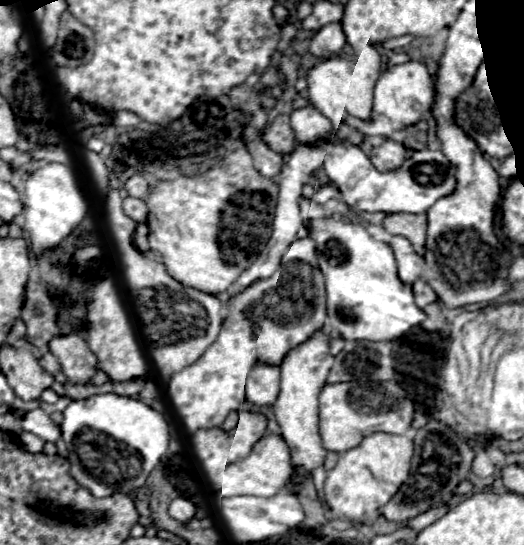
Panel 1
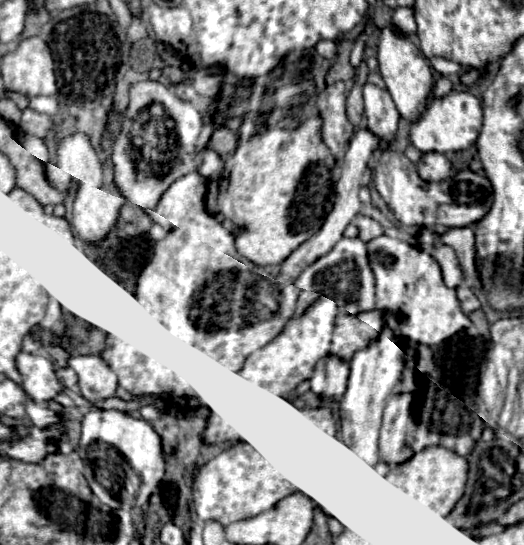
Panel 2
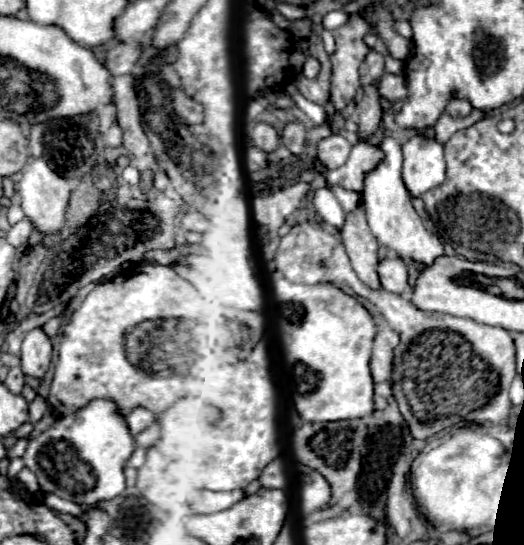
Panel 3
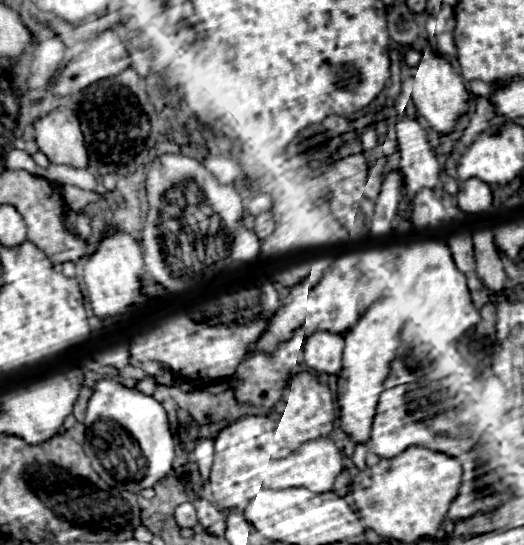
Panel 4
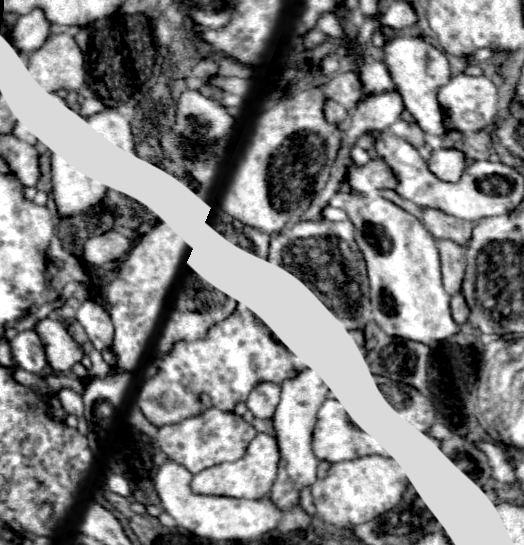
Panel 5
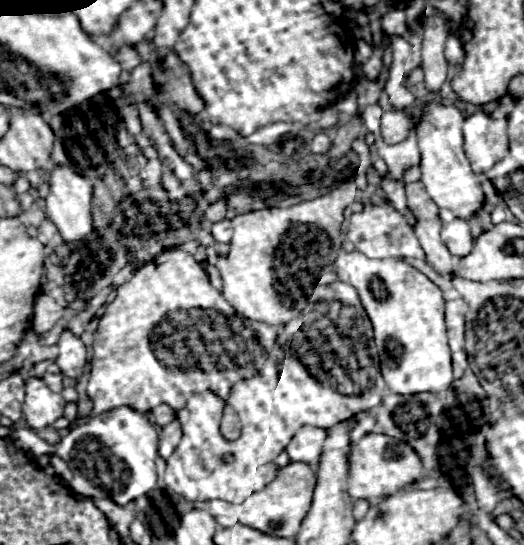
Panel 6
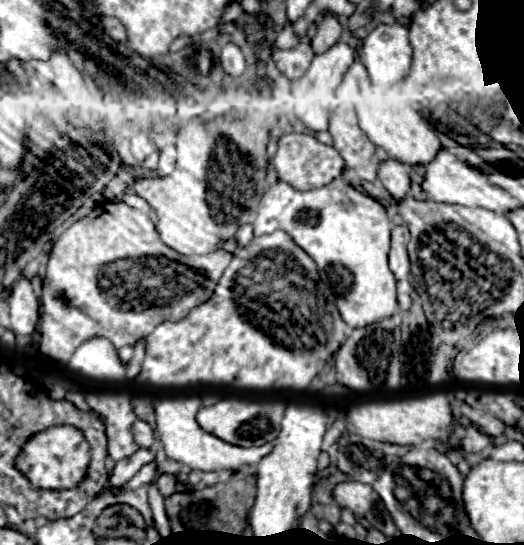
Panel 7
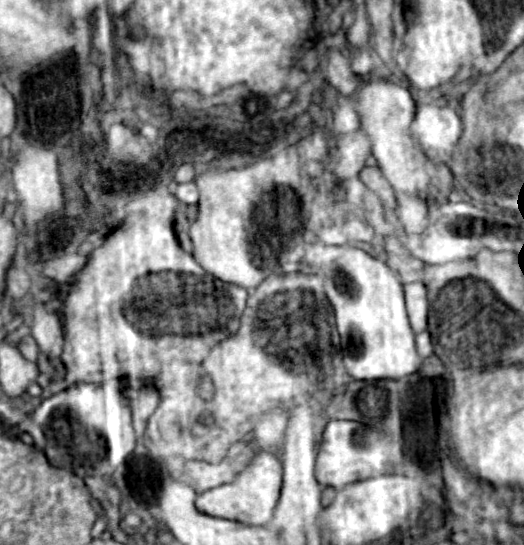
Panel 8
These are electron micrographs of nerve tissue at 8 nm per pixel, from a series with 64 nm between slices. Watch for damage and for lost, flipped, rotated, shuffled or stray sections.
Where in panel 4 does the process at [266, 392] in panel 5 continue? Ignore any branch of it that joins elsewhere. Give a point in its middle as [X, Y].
[323, 352]

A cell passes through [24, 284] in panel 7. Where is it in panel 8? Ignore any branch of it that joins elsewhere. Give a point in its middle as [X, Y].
[46, 329]

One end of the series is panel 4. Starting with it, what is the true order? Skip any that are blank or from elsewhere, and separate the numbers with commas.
4, 2, 1, 5, 8, 6, 3, 7

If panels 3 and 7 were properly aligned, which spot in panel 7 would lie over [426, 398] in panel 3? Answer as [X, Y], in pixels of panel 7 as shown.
[445, 293]

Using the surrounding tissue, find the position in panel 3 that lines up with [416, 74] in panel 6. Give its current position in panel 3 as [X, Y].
[352, 103]

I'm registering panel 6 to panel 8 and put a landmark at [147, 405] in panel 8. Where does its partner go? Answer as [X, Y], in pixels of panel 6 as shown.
[171, 441]

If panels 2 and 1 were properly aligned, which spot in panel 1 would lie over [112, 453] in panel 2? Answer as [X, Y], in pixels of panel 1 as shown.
[104, 443]

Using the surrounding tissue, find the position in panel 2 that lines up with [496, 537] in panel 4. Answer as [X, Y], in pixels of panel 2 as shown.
[502, 533]

